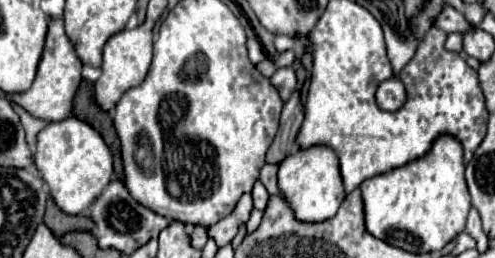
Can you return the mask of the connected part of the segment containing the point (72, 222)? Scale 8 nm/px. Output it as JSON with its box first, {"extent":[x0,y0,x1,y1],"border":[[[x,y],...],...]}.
{"extent":[45,197,93,235],"border":[[[51,197],[47,199],[47,211],[45,211],[45,225],[57,235],[65,235],[69,231],[91,231],[93,229],[93,221],[87,215],[67,215],[63,213],[55,201],[51,201]]]}

